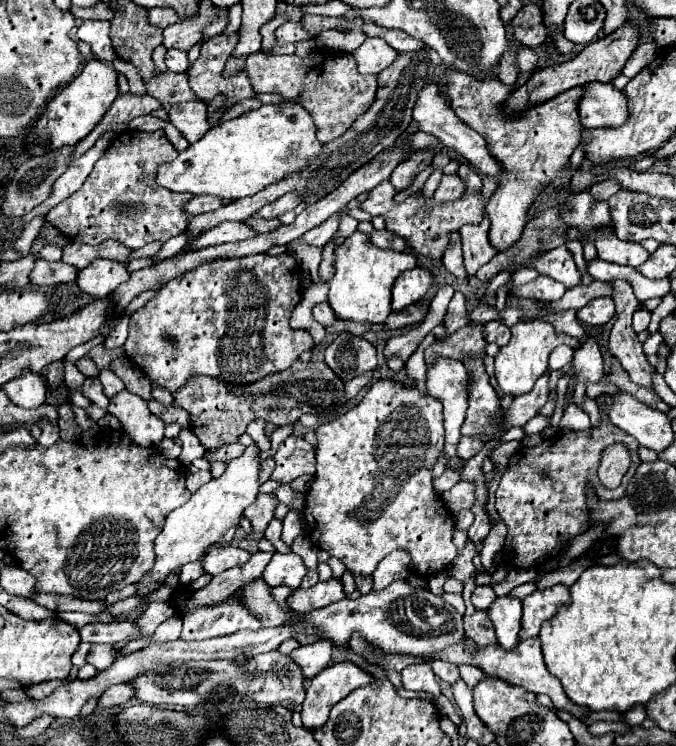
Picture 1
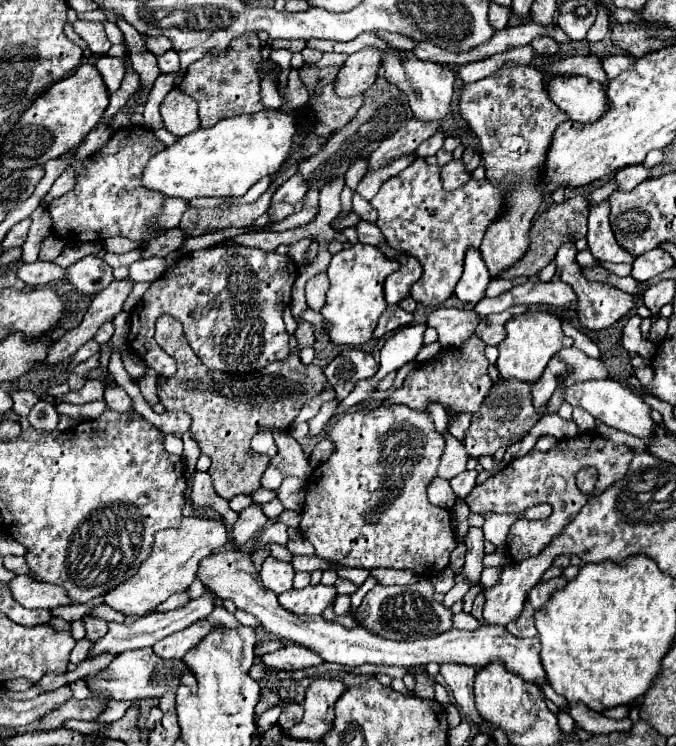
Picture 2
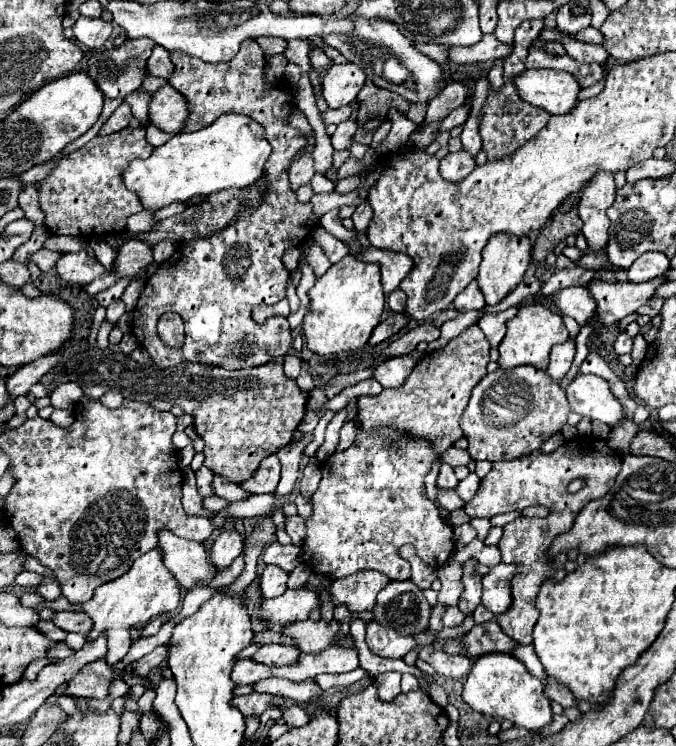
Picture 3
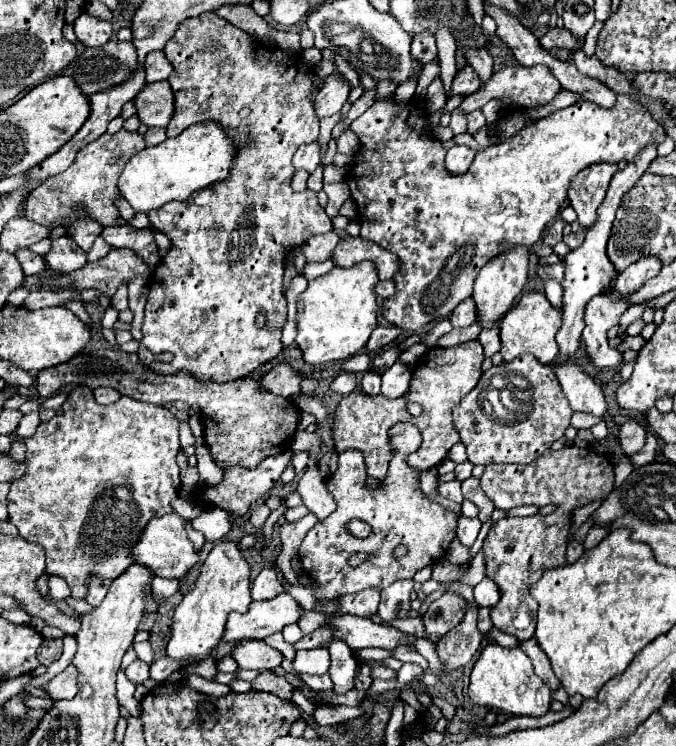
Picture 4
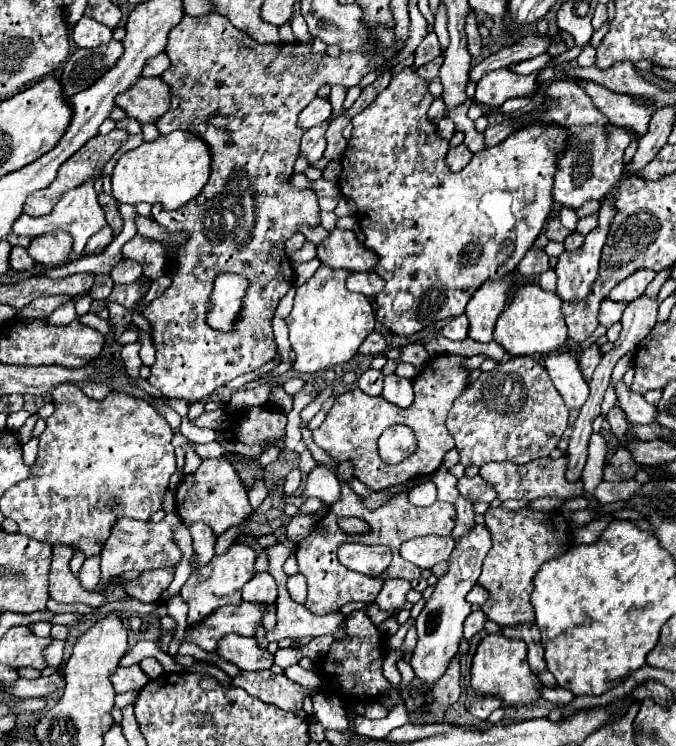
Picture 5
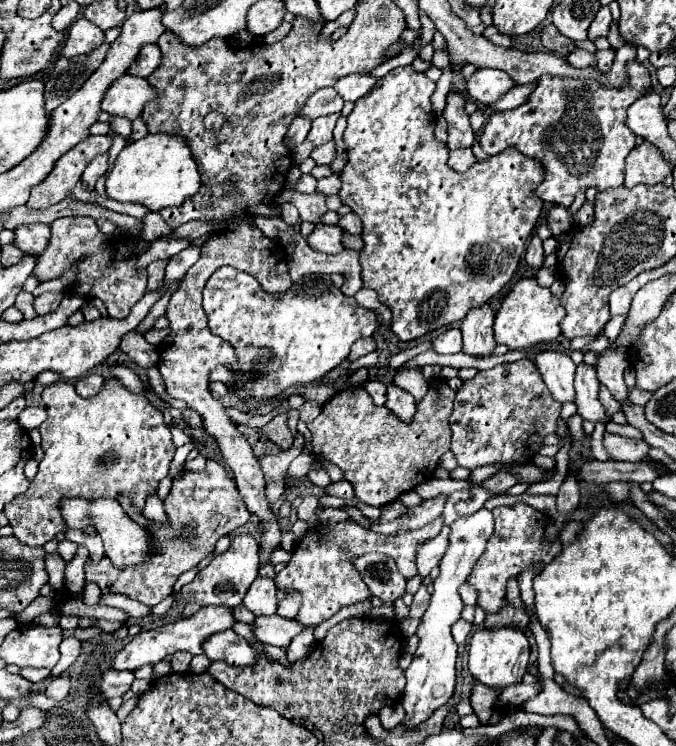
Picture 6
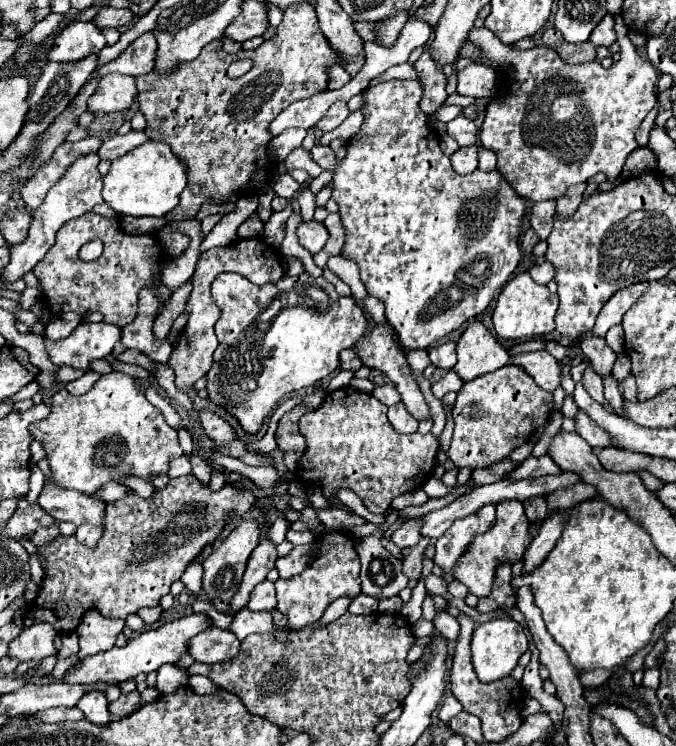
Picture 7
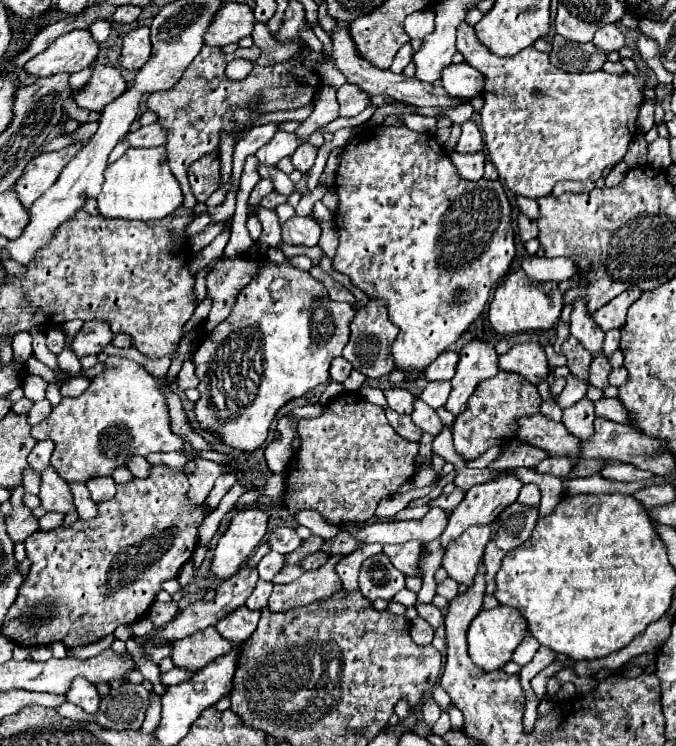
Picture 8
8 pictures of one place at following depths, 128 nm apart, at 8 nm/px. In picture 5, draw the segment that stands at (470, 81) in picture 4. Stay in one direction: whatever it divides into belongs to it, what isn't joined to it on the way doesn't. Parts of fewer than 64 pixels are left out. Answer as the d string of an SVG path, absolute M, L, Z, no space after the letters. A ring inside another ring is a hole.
M524 36L520 38L516 44L498 50L496 54L484 58L480 64L476 64L470 70L470 80L478 82L486 72L490 70L498 70L498 68L506 68L510 64L518 64L522 60L534 58L542 52L546 52L550 46L550 38L542 38L542 36Z

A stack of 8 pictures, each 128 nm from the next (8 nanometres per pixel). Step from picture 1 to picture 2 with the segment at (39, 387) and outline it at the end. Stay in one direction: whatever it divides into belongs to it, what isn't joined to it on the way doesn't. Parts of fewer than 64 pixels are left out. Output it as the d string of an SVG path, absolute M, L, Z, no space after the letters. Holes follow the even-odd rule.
M22 390L22 392L12 392L12 412L16 412L18 416L28 416L30 408L38 402L38 396L34 396L32 392L28 390Z

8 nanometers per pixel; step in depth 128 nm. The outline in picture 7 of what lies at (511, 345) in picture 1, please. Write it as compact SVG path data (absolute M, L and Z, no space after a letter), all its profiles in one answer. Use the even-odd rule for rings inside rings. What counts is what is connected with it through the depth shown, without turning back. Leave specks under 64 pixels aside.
M522 272L518 276L514 276L502 288L502 292L498 296L496 308L492 312L494 330L496 330L498 338L502 338L502 340L514 340L514 342L548 336L556 328L554 326L556 310L558 310L558 296L550 294L548 286L536 284L528 272Z

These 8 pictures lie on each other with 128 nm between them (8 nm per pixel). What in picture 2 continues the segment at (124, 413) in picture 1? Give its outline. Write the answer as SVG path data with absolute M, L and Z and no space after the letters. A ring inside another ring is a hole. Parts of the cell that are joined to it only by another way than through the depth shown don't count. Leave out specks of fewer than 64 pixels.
M120 386L106 388L106 392L104 392L104 400L106 400L108 408L114 410L114 412L128 412L128 410L132 410L130 396L128 396L126 390L120 388Z

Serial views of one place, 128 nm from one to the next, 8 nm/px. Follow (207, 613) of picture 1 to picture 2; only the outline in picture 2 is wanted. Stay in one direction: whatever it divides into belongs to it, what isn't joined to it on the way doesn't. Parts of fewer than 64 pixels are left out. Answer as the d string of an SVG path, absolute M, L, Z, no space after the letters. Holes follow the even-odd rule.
M200 620L200 624L192 624L192 628L184 628L152 646L156 656L168 660L168 658L182 658L192 646L198 644L200 638L204 638L210 632L210 624L206 620Z

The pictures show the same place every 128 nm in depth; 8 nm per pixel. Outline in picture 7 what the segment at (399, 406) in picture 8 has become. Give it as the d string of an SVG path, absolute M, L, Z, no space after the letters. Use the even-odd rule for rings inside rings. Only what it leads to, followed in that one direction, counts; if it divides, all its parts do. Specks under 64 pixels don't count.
M384 384L384 386L378 386L378 388L374 388L374 392L372 392L382 404L386 404L386 406L394 406L394 404L398 404L398 402L402 402L402 398L400 398L400 392L392 386L392 384Z

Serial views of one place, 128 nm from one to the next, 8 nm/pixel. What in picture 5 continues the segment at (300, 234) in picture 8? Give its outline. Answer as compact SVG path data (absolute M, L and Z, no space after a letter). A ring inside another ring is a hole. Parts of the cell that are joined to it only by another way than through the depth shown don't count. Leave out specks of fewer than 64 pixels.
M334 228L328 236L318 244L318 258L322 264L330 268L372 272L372 264L376 264L376 256L364 248L352 230Z

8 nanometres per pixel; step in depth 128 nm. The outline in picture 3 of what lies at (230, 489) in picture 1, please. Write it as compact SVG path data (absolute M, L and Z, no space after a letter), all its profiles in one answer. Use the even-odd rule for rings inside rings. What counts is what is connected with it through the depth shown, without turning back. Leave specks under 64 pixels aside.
M154 548L152 552L146 552L140 556L134 566L122 574L116 580L110 580L108 584L102 584L94 598L90 602L82 604L82 612L92 618L92 630L86 634L88 642L94 642L100 634L108 638L108 652L106 652L106 662L108 666L114 666L120 662L126 652L130 650L130 630L132 628L144 628L150 618L162 614L162 612L172 612L180 604L180 586L172 576L168 576L168 570L164 568L160 560L160 550Z

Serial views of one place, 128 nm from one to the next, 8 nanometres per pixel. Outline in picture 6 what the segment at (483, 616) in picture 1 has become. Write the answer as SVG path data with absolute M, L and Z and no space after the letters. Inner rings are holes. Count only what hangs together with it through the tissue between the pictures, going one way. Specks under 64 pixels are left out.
M482 508L472 516L464 516L460 520L460 524L450 526L450 534L448 534L450 546L446 548L446 552L440 560L440 574L434 580L434 594L430 600L430 608L422 616L422 624L418 628L420 646L414 652L412 664L404 670L406 688L404 688L404 696L402 696L402 708L404 708L406 716L404 716L402 724L408 730L414 730L424 720L428 720L436 708L444 706L450 700L450 696L454 692L454 672L456 672L454 664L456 664L458 646L452 640L450 626L460 618L462 608L464 608L462 600L458 596L458 588L470 576L476 560L480 558L480 554L486 548L488 536L492 532L494 532L494 516L488 508Z

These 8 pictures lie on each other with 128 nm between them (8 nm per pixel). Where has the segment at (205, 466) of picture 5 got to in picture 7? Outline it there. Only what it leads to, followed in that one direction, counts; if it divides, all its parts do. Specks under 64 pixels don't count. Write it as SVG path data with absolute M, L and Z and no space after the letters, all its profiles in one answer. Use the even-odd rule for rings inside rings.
M186 474L186 476L180 476L180 478L174 478L174 480L170 480L162 490L154 490L154 494L150 496L150 498L140 498L138 494L134 494L132 490L124 496L124 498L120 498L120 500L116 500L116 502L108 502L108 506L106 506L106 510L104 510L104 530L102 530L102 536L100 536L100 540L98 540L98 544L96 546L84 546L82 542L78 542L76 540L76 536L62 536L62 534L58 534L52 542L48 542L48 544L44 544L44 546L38 546L38 558L40 558L40 562L42 562L42 570L44 570L44 578L42 578L42 582L38 584L38 594L36 594L36 598L34 598L34 602L32 602L32 608L30 608L30 616L32 616L32 620L36 622L36 624L40 624L40 622L48 622L48 624L52 624L54 626L54 630L56 632L60 632L60 634L68 634L68 632L72 632L72 630L76 630L76 626L82 622L82 618L84 618L84 614L88 612L88 610L92 610L92 608L96 608L102 616L106 616L106 618L126 618L128 614L136 614L140 608L144 608L144 606L158 606L158 602L160 602L160 598L162 596L166 596L168 592L170 592L170 584L174 582L174 580L178 580L180 576L182 576L182 570L202 552L202 548L206 546L206 544L210 544L210 542L214 542L218 536L220 536L220 532L224 530L224 518L230 514L230 518L240 518L240 516L244 516L250 508L259 508L258 506L258 498L252 494L252 492L248 492L248 490L238 490L238 488L234 488L234 486L224 486L222 490L218 490L218 492L212 492L208 486L202 486L192 474Z

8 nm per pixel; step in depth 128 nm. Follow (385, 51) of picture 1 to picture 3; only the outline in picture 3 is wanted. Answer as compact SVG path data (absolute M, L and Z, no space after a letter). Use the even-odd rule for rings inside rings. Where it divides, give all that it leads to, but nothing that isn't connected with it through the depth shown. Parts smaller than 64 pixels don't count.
M334 64L322 78L322 98L328 108L346 106L356 100L364 80L366 76L356 64Z

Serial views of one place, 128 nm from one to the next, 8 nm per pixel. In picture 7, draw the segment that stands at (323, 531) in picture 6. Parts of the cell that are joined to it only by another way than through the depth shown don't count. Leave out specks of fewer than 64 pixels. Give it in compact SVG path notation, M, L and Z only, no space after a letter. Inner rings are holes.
M332 532L318 540L318 552L312 564L298 576L276 580L276 608L288 616L292 628L304 628L322 618L326 606L340 596L356 598L360 594L360 560L354 550L354 540L342 532ZM422 540L418 546L412 546L412 548L406 548L402 550L404 552L404 574L408 578L420 578L420 572L422 572L422 552L426 548L428 540Z

